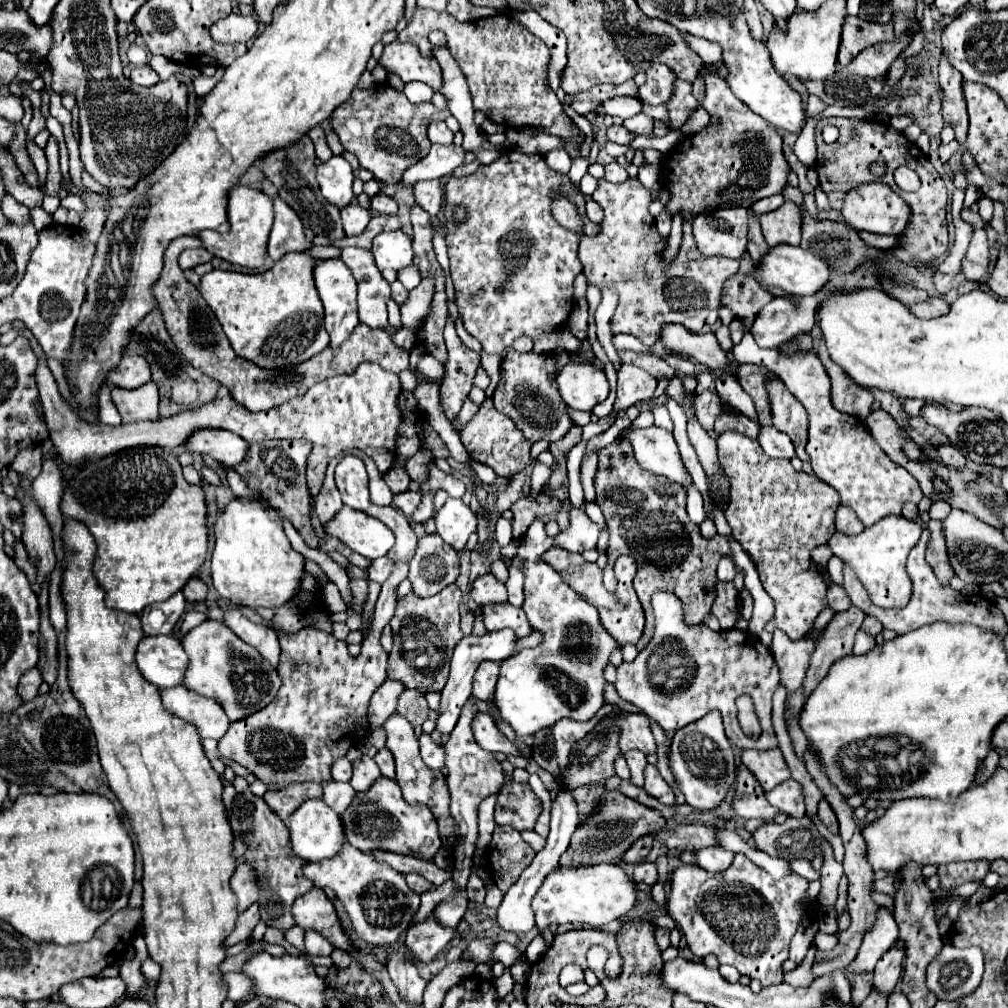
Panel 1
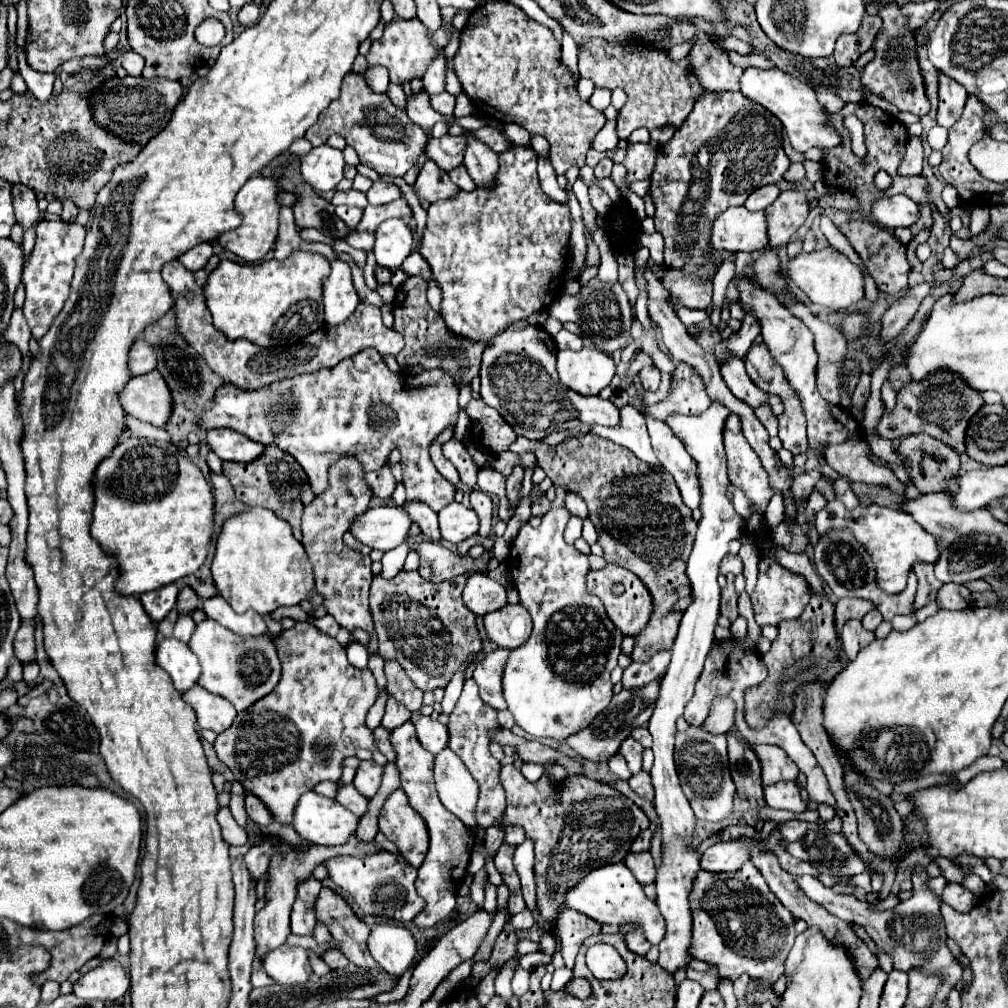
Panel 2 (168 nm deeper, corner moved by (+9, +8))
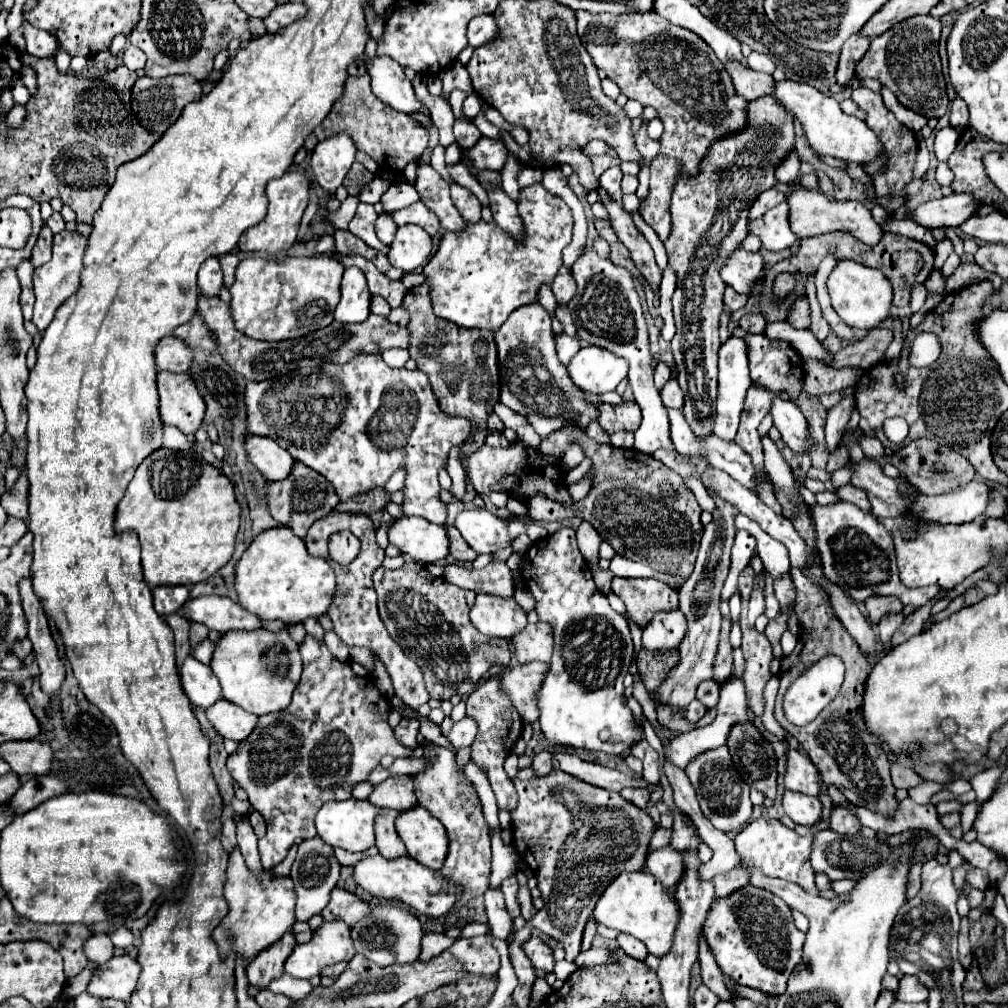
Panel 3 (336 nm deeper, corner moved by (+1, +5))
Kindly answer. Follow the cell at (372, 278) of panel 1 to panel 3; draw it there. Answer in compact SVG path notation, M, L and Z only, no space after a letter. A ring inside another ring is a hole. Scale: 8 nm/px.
M381 214L381 216L377 218L377 224L375 224L375 234L377 234L377 238L379 238L383 244L391 244L395 232L397 232L397 224L393 224L393 220L391 220L387 214Z

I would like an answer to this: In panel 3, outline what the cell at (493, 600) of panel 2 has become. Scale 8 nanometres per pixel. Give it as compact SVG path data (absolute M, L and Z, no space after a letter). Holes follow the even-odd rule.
M477 594L471 608L471 622L485 636L511 638L527 626L527 614L515 598L505 600L501 596Z

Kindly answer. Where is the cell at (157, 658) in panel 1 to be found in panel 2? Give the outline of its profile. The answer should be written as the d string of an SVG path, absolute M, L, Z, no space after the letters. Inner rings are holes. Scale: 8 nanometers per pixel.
M173 637L161 639L157 643L155 661L161 669L165 669L171 675L175 689L181 693L197 685L197 679L201 677L201 665L193 651Z

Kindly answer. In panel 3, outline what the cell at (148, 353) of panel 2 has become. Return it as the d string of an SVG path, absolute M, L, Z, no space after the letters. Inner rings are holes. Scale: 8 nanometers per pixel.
M173 334L161 338L155 348L155 364L159 372L187 372L191 366L191 358L191 350Z

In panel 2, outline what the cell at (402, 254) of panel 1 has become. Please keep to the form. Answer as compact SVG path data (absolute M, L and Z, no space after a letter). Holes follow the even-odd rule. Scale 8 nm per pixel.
M389 219L375 231L377 241L373 247L377 265L399 269L407 255L413 251L413 231L401 219Z

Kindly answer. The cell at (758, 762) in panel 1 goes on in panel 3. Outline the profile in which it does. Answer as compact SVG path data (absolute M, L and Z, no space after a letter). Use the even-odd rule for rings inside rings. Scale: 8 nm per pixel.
M787 750L787 770L785 770L785 788L793 792L803 792L809 796L819 796L817 768L813 762L799 750Z

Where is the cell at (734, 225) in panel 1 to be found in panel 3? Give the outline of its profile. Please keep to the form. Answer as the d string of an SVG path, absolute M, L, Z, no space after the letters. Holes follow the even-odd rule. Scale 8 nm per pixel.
M787 202L771 208L765 212L765 216L749 222L749 234L755 234L765 250L779 252L785 248L791 248L797 236L789 228L787 220Z

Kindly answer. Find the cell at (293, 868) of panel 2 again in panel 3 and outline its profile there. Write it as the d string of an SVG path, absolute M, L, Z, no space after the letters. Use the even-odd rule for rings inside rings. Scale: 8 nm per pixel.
M293 930L285 932L277 944L271 944L269 948L261 950L247 966L247 978L251 984L265 988L273 978L279 978L283 974L283 962L287 960L289 952L297 946Z

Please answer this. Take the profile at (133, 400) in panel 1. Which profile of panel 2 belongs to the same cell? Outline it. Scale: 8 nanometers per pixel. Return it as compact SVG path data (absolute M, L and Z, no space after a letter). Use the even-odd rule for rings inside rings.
M157 369L147 375L131 377L121 391L121 405L125 413L155 427L165 427L173 413L171 389Z

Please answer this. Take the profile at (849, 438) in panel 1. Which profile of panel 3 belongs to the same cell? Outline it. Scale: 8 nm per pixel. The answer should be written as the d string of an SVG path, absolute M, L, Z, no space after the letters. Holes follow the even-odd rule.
M739 248L725 260L721 268L721 278L725 280L725 284L735 288L735 292L751 296L761 270L763 270L761 254L759 252L751 254Z

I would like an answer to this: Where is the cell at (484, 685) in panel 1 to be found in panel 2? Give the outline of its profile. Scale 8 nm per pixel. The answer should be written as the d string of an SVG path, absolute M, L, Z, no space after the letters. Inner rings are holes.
M495 649L485 657L481 657L481 661L475 665L473 671L473 679L479 685L481 699L495 709L507 709L507 703L503 699L503 689L501 689L501 677L507 659L509 659L507 649Z

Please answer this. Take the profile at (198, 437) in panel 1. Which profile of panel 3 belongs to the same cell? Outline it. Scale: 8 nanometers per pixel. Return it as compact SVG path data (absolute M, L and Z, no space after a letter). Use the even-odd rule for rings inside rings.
M245 436L245 450L249 462L267 478L281 480L291 472L293 458L287 450L283 450L275 440L261 436Z

